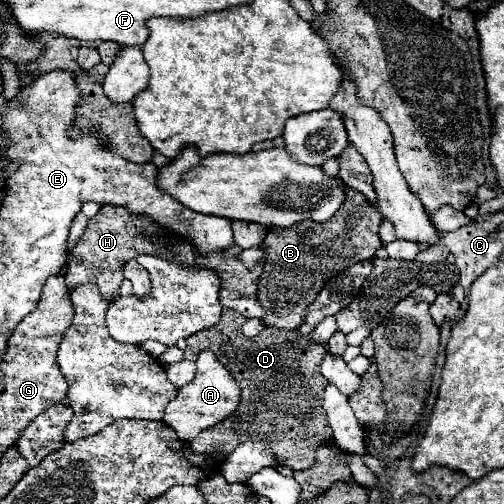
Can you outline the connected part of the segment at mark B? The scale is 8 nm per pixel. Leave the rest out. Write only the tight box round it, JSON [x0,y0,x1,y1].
[259,188,383,330]

